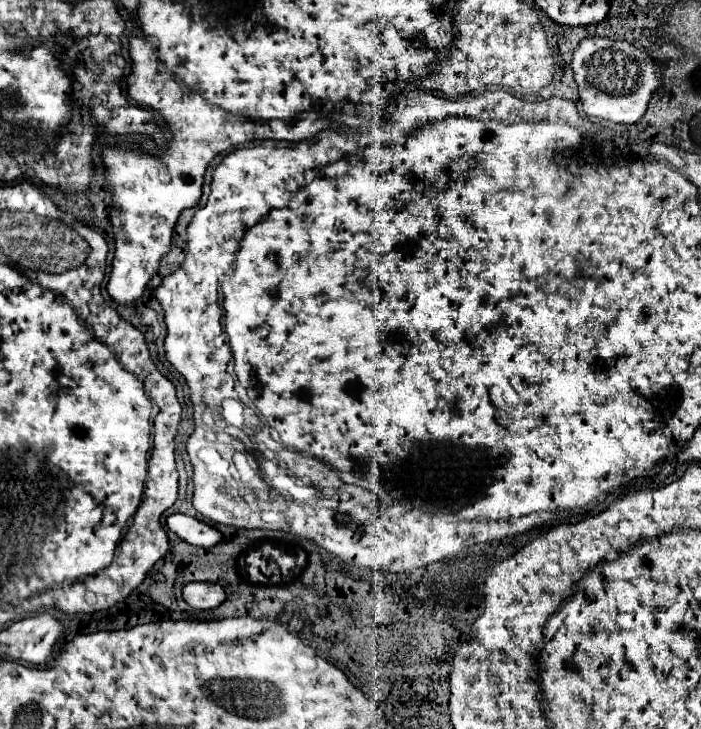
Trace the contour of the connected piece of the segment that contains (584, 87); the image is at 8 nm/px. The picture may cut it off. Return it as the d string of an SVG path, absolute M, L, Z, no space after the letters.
M587 37L579 43L573 53L573 73L579 85L579 97L583 103L583 111L589 117L607 119L613 123L635 123L645 111L647 103L657 89L659 71L653 59L629 45L627 41L611 41L607 37Z

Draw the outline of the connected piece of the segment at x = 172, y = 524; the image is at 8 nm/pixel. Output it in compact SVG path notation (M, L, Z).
M181 513L169 515L167 527L173 533L177 533L183 541L187 541L189 545L197 545L197 547L213 547L223 537L215 527L211 527L203 521L197 521L195 517L181 515Z

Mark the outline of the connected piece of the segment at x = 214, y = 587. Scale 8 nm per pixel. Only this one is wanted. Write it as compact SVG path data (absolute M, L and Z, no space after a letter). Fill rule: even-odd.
M187 583L183 587L183 599L195 609L215 609L219 607L227 595L219 583Z

